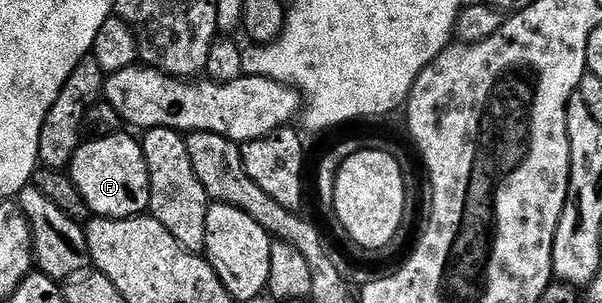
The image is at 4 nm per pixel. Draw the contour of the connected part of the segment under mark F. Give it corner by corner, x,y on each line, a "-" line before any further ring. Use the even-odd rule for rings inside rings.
116,131
96,136
95,141
84,140
73,155
69,172
77,191
85,199
95,217
111,217
121,221
125,217
146,214
149,209
149,171
143,146
130,137
130,132

